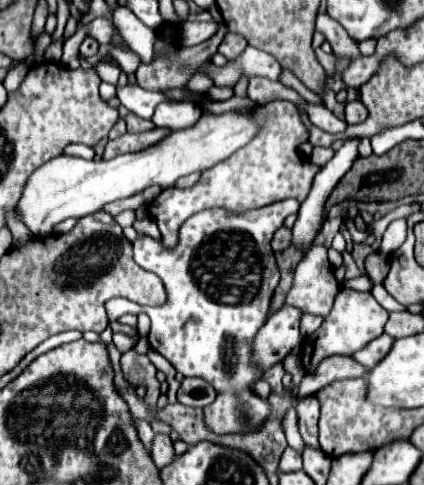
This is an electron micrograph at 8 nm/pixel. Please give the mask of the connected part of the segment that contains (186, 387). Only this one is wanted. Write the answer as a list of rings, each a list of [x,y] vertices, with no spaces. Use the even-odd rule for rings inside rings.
[[[185,377],[177,391],[177,401],[189,407],[207,407],[215,401],[215,397],[217,391],[199,377]]]

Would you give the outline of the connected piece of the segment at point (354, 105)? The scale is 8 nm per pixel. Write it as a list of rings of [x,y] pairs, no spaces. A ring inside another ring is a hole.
[[[351,101],[345,105],[345,121],[349,125],[361,123],[361,121],[365,121],[365,117],[367,117],[367,107],[361,101]]]

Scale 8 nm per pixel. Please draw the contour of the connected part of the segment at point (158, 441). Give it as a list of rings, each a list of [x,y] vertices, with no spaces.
[[[157,433],[151,443],[151,457],[153,457],[155,465],[159,469],[163,469],[165,465],[169,465],[173,461],[173,455],[175,455],[175,451],[173,451],[173,443],[171,443],[169,435]]]

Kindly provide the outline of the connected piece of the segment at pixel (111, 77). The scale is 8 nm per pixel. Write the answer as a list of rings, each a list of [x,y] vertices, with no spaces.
[[[95,63],[95,71],[101,75],[101,81],[107,81],[107,83],[117,83],[119,79],[119,67],[111,67],[107,63]]]

